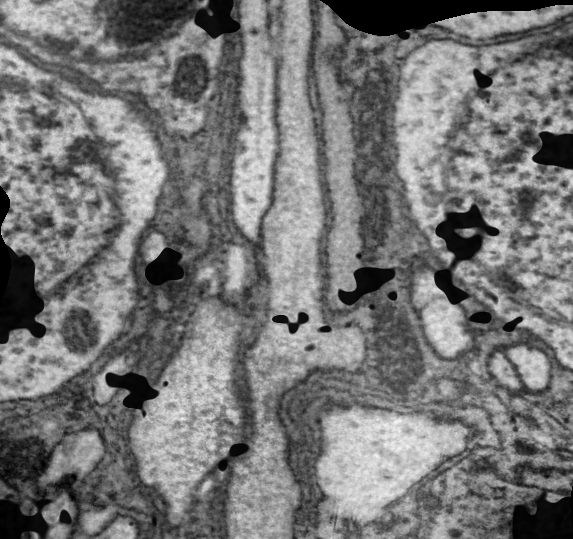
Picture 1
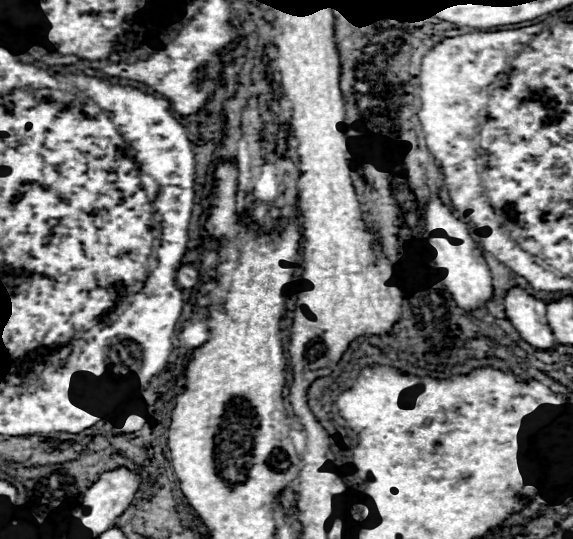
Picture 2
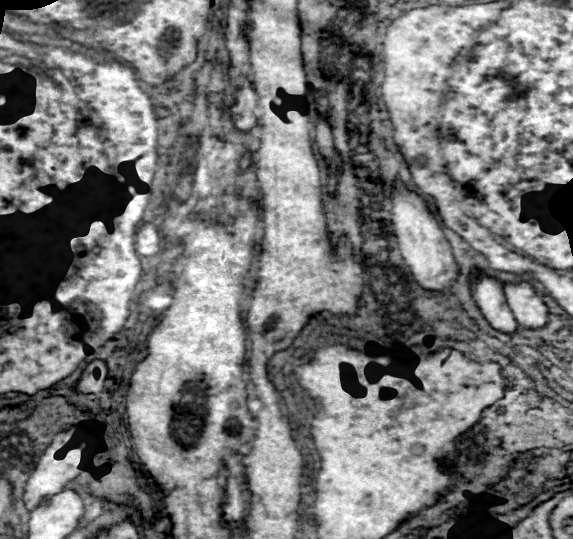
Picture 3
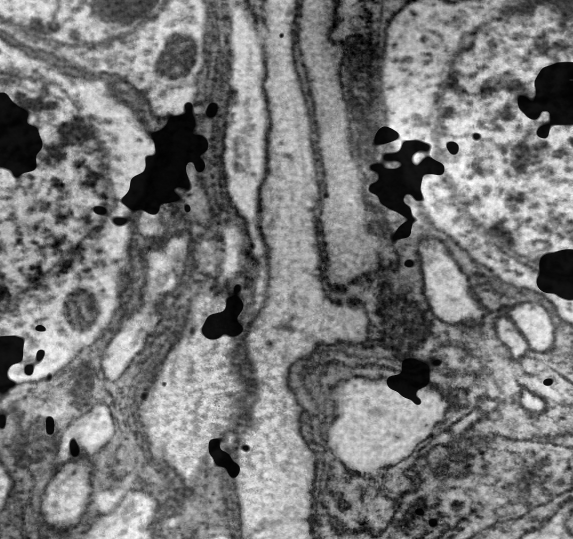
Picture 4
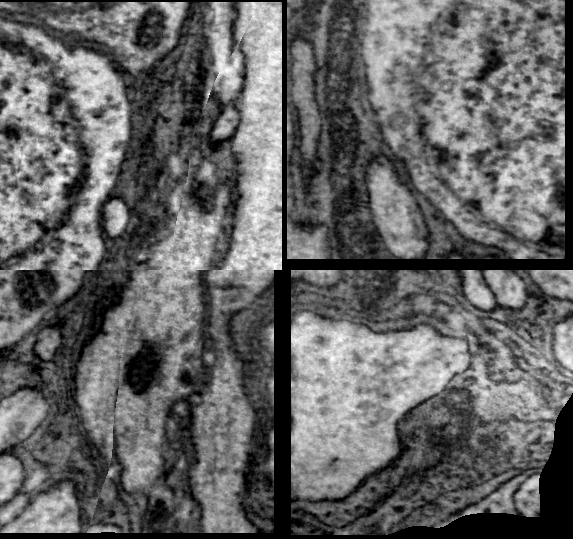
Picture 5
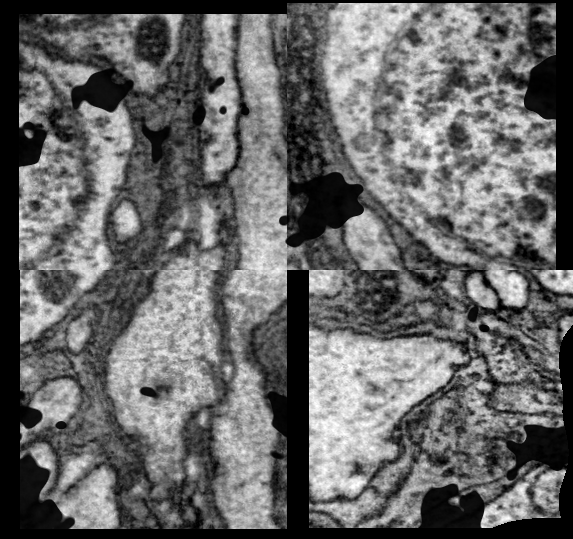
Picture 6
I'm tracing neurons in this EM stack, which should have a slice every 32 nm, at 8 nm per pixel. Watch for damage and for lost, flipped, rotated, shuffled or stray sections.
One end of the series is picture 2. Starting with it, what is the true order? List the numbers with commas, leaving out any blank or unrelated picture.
2, 3, 5, 6, 1, 4

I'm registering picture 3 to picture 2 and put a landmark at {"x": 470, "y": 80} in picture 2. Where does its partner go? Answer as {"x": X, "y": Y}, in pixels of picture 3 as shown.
{"x": 435, "y": 54}

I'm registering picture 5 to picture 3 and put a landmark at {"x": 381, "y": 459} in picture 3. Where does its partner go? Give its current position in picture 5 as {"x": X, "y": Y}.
{"x": 348, "y": 423}

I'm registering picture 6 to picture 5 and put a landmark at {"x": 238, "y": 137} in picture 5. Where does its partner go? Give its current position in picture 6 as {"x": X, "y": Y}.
{"x": 234, "y": 166}

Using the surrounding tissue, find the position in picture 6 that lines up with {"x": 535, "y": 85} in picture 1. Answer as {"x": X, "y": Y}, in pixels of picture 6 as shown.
{"x": 462, "y": 24}

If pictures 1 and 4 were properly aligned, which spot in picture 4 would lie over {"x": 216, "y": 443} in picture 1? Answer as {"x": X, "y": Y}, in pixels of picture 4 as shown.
{"x": 223, "y": 416}

